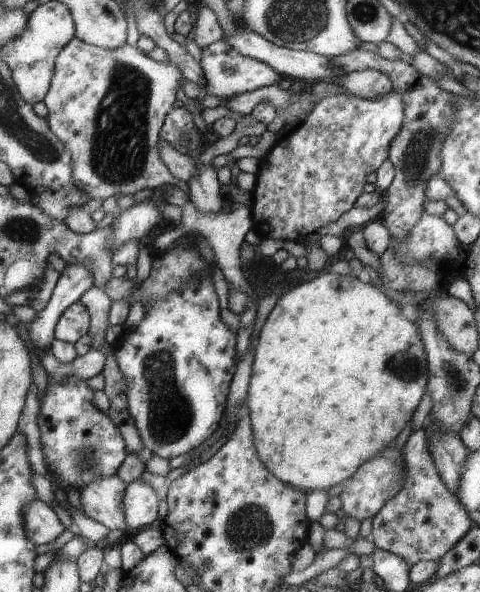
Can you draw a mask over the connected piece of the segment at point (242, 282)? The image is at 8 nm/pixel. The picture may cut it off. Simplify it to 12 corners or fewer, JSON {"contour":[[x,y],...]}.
{"contour":[[191,200],[181,233],[201,233],[228,289],[252,293],[241,243],[254,227],[251,206],[201,213]]}

